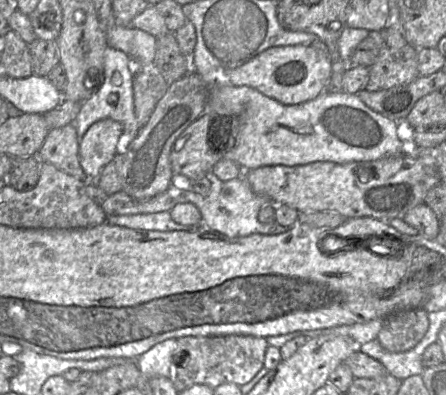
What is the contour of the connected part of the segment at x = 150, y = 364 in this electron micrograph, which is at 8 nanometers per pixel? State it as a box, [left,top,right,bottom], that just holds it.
[135,338,177,379]

